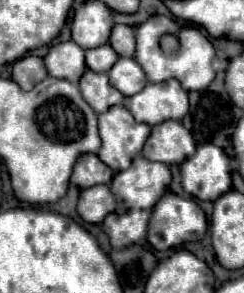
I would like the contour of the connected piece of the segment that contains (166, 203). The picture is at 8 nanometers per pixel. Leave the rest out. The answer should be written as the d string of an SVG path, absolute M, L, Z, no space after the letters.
M167 191L167 195L153 207L147 241L157 251L165 251L189 241L201 241L205 233L205 211L193 199L183 199Z

